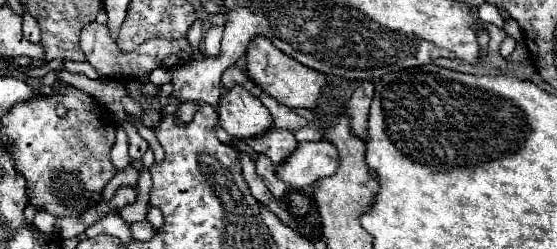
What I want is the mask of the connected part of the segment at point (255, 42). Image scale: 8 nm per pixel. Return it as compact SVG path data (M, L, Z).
M263 34L249 42L245 62L247 62L247 76L255 78L255 84L265 94L269 94L271 98L275 98L277 102L281 102L289 108L315 108L315 102L321 94L321 86L327 84L327 78L321 72L315 72L315 70L299 64L295 58L291 58L285 52L281 52L279 48L275 48L269 38L263 38Z

